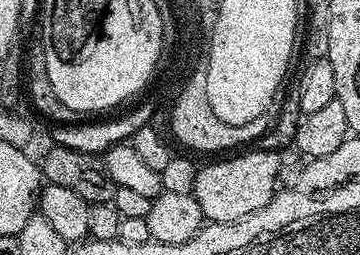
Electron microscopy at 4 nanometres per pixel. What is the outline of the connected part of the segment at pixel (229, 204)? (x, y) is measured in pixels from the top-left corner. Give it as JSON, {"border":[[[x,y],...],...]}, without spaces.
{"border":[[[266,149],[246,152],[250,151],[242,151],[225,159],[214,159],[211,165],[203,164],[199,168],[193,195],[196,203],[200,203],[200,211],[207,222],[239,221],[252,211],[260,211],[260,207],[267,205],[274,197],[280,185],[277,155]]]}

